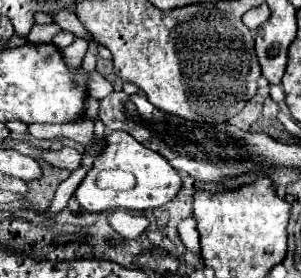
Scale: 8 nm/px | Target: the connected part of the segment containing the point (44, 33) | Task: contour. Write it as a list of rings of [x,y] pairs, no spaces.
[[[34,24],[28,34],[28,40],[30,42],[50,42],[58,32],[60,32],[60,28],[56,24],[48,24],[48,26]]]

